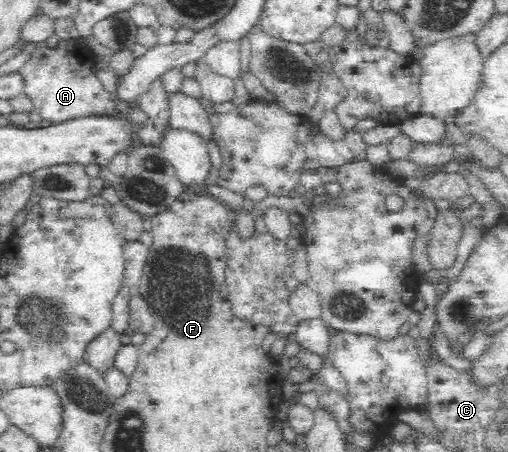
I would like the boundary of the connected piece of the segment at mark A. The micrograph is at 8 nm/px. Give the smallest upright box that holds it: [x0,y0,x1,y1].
[16,37,116,123]

